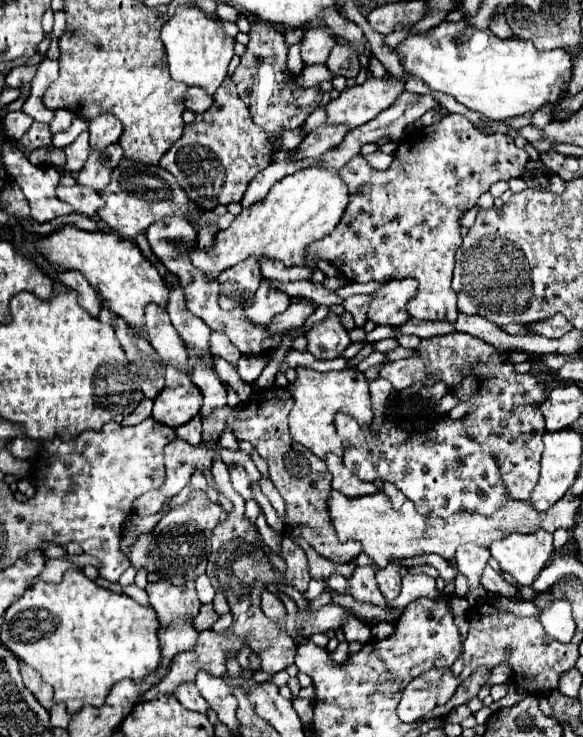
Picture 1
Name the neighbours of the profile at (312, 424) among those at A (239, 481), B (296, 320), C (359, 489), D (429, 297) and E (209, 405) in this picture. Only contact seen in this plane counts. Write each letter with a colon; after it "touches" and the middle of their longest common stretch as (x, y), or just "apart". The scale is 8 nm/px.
A: apart
B: apart
C: touches (332, 453)
D: apart
E: apart

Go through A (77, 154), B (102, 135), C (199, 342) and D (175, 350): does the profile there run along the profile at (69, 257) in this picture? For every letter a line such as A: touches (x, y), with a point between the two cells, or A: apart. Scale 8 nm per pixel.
A: apart
B: apart
C: touches (168, 298)
D: touches (144, 313)

